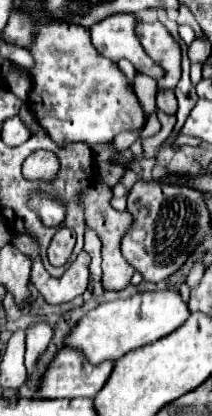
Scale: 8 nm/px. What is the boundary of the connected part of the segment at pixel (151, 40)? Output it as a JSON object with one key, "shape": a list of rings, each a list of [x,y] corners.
{"shape":[[[142,23],[136,25],[136,35],[146,49],[146,53],[166,71],[166,77],[158,81],[158,89],[174,89],[182,75],[182,57],[178,41],[168,33],[162,23]]]}

